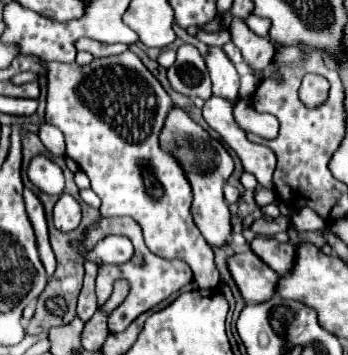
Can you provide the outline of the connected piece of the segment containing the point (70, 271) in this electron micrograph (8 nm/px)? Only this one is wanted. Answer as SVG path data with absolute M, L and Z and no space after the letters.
M32 183L31 186L25 186L24 184L24 187L31 188L43 204L48 223L50 244L53 252L55 252L55 256L57 256L57 270L55 270L55 274L51 276L51 280L49 280L47 288L43 290L43 294L37 298L37 310L35 310L35 316L33 316L33 320L29 322L29 326L27 326L27 334L41 334L41 332L47 332L47 330L53 328L53 326L69 324L69 322L77 316L75 308L77 308L77 296L79 296L81 286L83 286L83 274L85 274L83 264L85 264L85 258L83 258L83 252L79 252L77 248L71 246L71 242L77 240L77 242L81 244L81 248L83 248L85 228L89 228L91 224L99 222L101 214L99 214L99 210L91 208L89 204L85 204L85 202L81 200L81 208L83 208L83 220L81 220L81 226L79 226L77 230L73 230L73 232L61 234L61 232L54 227L52 218L53 207L60 196L57 196L57 198L41 198L41 194L45 193L34 187Z

